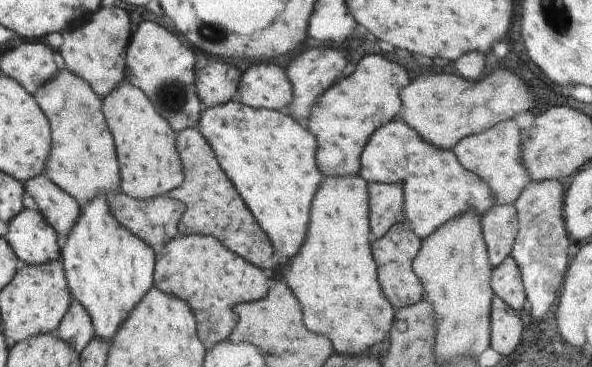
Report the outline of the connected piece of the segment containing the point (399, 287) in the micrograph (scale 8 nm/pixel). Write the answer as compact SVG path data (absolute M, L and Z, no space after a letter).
M404 222L394 224L380 239L372 239L372 257L376 264L378 281L385 298L396 309L414 305L424 299L424 288L412 269L422 241Z

